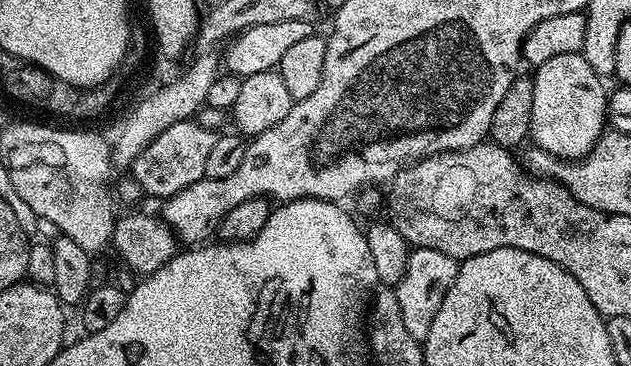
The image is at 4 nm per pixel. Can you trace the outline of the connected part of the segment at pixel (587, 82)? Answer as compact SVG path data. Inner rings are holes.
M581 52L554 55L535 68L533 85L531 142L563 160L586 157L606 129L608 91Z

